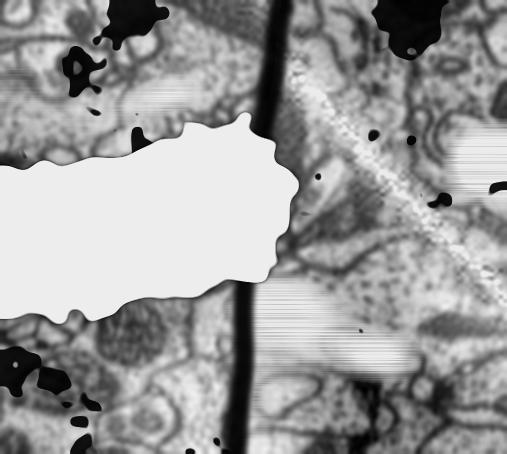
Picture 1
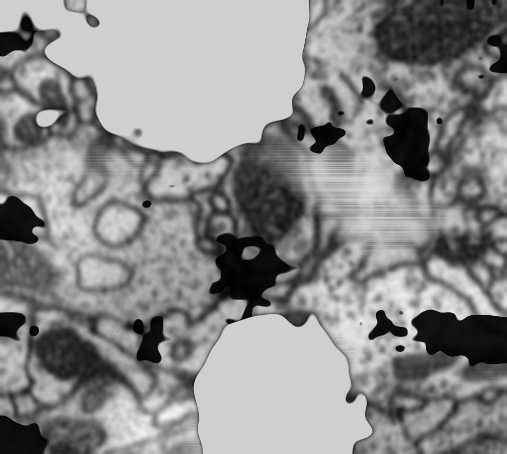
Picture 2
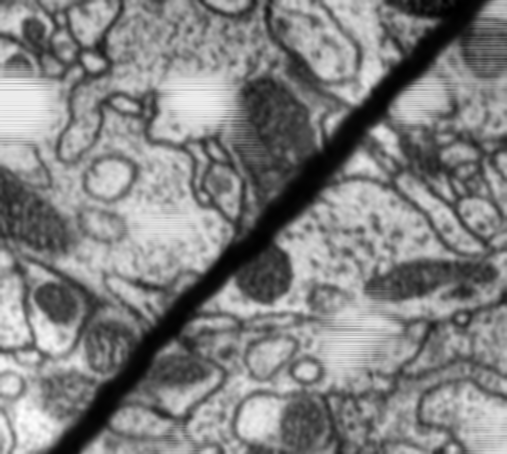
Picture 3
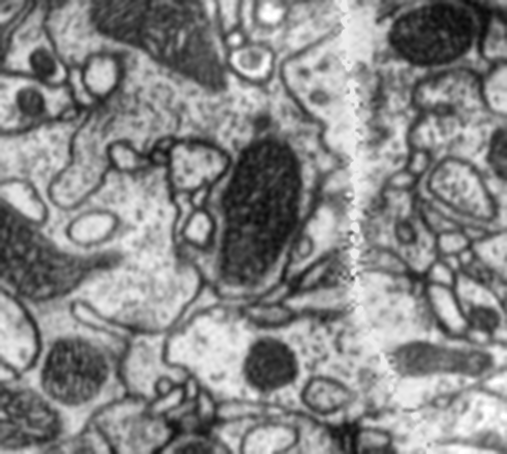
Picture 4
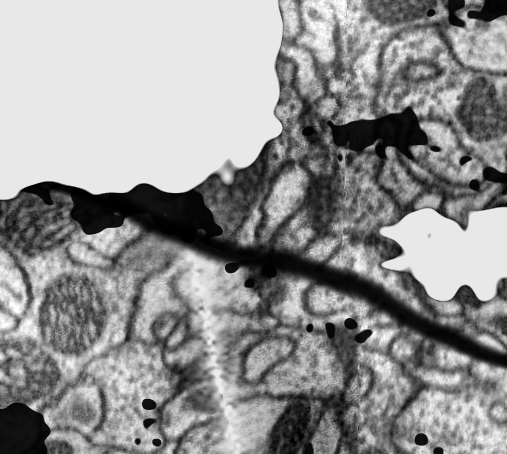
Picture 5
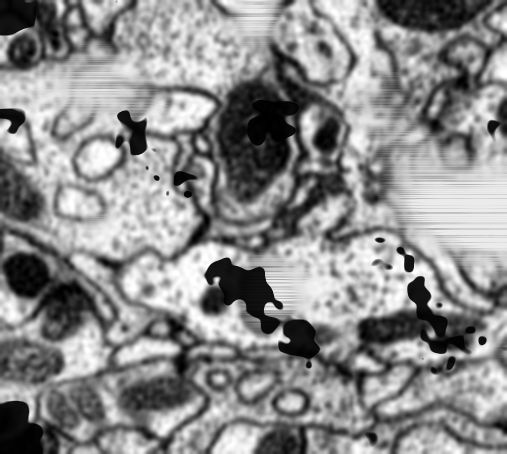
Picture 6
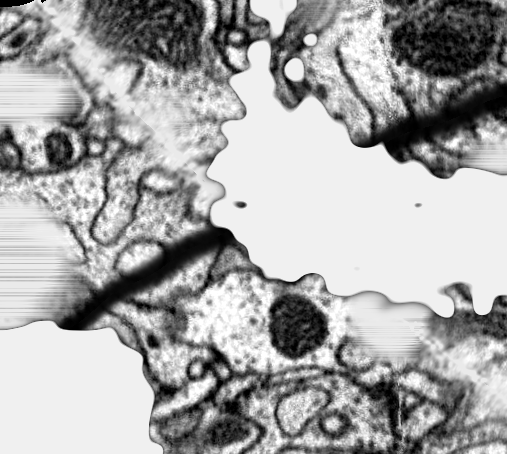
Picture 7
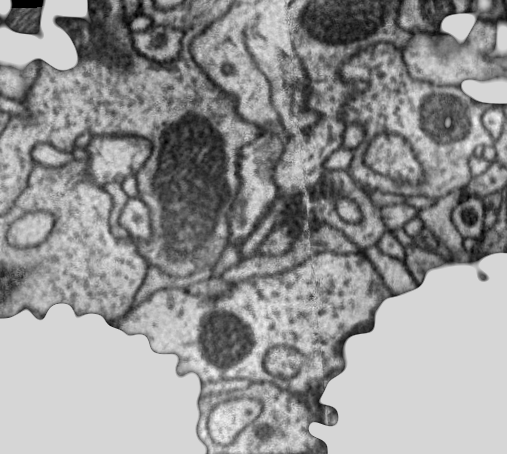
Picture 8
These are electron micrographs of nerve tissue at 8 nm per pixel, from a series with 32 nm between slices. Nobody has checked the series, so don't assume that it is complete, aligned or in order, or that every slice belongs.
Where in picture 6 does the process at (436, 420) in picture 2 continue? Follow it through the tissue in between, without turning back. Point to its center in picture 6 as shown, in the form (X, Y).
(374, 390)

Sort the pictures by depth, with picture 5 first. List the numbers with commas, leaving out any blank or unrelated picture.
5, 1, 4, 8, 7, 3, 6, 2

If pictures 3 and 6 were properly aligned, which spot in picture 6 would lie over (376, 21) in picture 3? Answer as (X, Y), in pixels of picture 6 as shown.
(372, 31)

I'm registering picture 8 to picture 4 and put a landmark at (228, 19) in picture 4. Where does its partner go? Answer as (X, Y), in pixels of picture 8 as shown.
(131, 4)

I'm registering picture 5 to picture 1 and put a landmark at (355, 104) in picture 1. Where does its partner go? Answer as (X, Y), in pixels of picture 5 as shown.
(333, 112)

